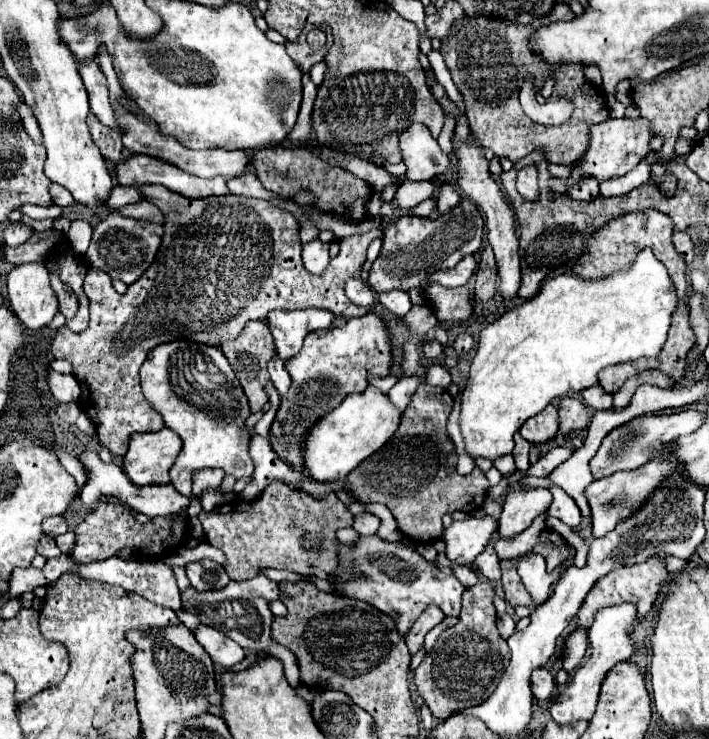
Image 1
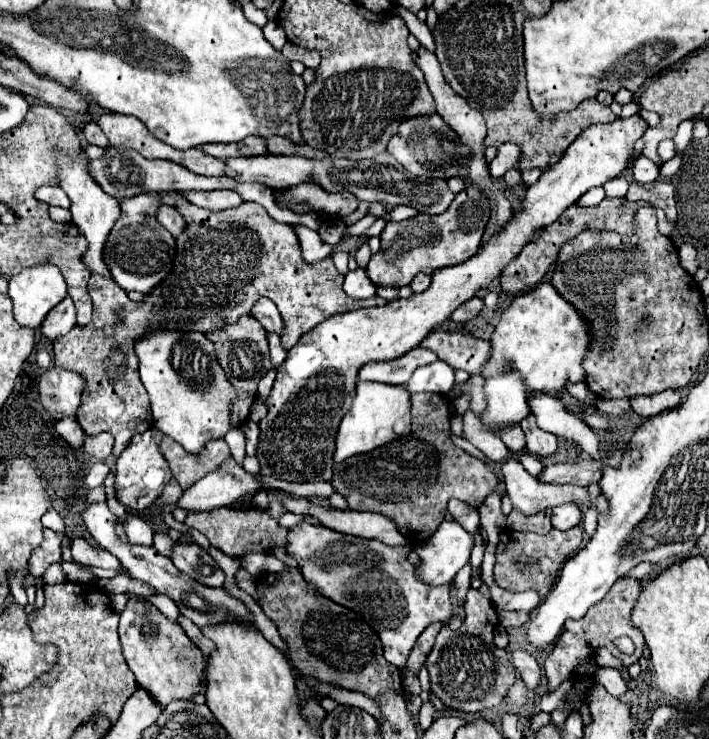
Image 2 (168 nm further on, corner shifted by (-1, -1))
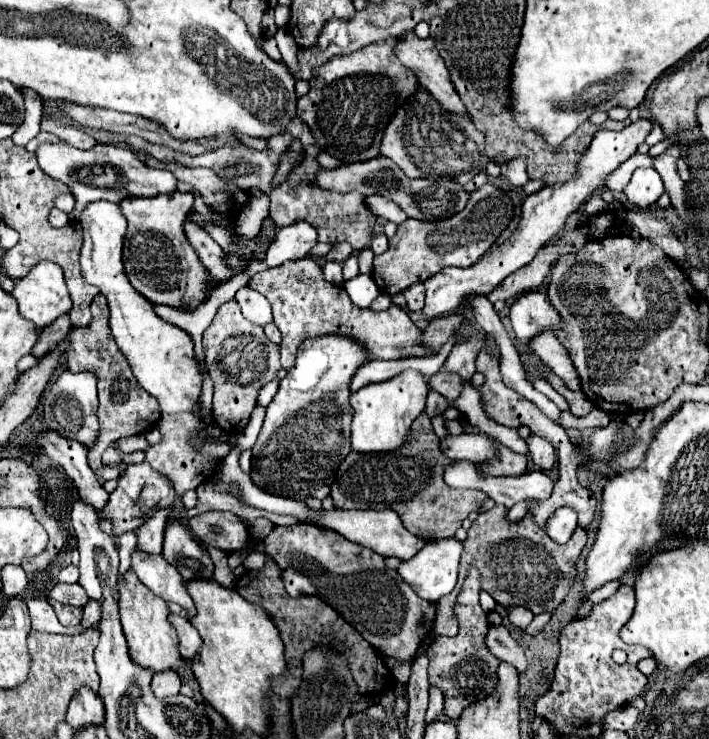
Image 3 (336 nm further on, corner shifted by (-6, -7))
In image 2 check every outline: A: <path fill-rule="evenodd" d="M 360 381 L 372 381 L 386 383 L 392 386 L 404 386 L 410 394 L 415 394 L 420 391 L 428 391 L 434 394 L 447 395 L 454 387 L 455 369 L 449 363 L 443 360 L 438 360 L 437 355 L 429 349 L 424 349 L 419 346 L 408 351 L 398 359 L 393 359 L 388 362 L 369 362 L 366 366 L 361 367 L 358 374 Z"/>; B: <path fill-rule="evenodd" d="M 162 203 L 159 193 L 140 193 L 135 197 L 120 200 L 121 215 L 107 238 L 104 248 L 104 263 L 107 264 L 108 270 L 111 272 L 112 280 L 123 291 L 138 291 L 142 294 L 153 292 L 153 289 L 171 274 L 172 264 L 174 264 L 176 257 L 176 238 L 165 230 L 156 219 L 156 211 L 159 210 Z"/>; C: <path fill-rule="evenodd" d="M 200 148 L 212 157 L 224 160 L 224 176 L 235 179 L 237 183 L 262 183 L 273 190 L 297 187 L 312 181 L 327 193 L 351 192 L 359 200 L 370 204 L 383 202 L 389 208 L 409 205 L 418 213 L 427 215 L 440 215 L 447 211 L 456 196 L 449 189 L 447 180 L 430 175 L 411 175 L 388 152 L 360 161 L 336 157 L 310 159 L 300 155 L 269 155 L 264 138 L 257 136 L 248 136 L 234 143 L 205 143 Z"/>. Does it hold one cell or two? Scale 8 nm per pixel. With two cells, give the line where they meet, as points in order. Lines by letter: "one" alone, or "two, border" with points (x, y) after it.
A: two, border (437, 360), (435, 359), (428, 364), (419, 366), (404, 386)
B: one
C: two, border (268, 154), (245, 156), (223, 159)

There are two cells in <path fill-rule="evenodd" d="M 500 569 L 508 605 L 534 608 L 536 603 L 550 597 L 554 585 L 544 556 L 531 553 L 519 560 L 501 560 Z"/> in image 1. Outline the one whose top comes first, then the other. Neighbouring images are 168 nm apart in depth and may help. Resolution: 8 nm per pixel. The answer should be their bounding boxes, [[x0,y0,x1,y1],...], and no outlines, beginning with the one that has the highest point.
[[518,553,552,603],[501,560,536,608]]

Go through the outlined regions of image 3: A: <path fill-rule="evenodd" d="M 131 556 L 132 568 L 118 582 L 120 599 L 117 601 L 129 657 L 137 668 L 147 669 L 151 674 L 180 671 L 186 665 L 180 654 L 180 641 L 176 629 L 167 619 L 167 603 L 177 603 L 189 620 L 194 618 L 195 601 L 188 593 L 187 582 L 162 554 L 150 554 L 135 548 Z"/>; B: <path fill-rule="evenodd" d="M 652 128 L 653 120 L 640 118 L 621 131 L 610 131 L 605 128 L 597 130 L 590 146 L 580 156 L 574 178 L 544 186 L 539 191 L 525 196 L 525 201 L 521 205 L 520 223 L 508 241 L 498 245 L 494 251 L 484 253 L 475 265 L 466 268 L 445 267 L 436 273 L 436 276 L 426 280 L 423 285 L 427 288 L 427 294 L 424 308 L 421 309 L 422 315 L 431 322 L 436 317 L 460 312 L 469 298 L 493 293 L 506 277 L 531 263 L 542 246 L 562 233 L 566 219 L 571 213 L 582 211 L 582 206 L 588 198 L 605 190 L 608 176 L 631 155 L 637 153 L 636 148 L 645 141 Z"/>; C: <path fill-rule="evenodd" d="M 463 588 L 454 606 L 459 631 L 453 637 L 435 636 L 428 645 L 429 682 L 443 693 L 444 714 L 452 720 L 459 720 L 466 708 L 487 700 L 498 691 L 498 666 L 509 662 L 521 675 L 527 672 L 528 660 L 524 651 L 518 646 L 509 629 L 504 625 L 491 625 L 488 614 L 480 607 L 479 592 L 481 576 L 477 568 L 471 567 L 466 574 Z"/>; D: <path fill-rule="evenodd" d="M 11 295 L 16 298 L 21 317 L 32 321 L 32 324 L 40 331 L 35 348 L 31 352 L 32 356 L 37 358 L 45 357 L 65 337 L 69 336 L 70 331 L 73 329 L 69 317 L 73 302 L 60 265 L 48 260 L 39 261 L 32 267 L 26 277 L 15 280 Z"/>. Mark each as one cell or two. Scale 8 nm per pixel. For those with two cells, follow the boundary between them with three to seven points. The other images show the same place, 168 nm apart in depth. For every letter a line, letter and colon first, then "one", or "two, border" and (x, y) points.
A: two, border (132, 568), (131, 570), (144, 584), (167, 602)
B: one
C: two, border (491, 625), (487, 630), (485, 641), (490, 651), (501, 661)
D: two, border (68, 314), (62, 314), (39, 330)

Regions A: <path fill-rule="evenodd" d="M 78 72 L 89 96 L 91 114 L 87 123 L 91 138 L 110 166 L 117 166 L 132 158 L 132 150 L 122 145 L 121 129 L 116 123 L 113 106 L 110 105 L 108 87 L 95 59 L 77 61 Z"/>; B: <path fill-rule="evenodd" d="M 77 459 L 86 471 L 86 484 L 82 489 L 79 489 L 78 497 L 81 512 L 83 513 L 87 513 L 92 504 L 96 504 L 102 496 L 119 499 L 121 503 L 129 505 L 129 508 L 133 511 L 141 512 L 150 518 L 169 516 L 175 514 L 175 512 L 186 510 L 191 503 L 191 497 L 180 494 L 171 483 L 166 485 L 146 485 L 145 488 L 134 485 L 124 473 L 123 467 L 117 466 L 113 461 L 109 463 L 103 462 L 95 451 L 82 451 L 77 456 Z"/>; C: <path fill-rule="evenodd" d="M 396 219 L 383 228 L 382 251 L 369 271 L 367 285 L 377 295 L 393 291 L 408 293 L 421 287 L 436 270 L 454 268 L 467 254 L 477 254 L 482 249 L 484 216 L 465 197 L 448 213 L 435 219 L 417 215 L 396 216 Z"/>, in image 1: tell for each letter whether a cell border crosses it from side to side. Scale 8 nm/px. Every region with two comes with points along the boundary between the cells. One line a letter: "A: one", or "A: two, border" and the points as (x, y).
A: two, border (91, 113), (104, 124), (120, 131)
B: one
C: one

